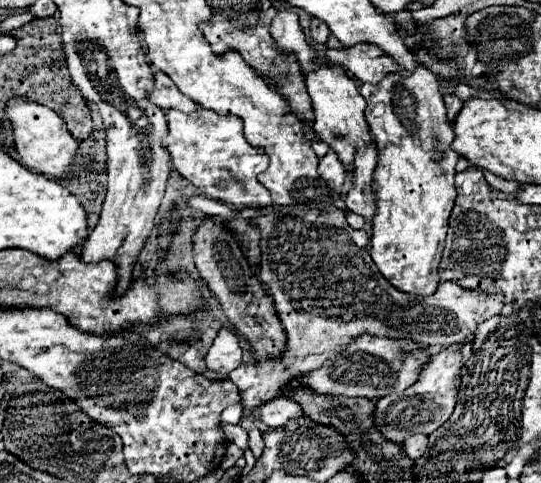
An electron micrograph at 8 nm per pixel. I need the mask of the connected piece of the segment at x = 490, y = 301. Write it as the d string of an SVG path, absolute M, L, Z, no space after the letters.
M329 205L325 209L301 209L301 207L277 207L275 213L257 215L249 219L255 229L261 233L259 249L261 249L261 261L259 261L259 277L267 285L275 309L279 313L279 319L283 323L283 329L287 333L287 349L281 359L271 361L259 361L255 365L241 365L233 373L229 373L229 379L239 387L241 399L245 409L259 407L261 403L279 397L279 391L283 385L287 385L293 377L309 373L319 369L325 361L335 359L343 347L347 347L355 337L369 333L375 337L391 337L391 339L407 339L415 341L417 345L429 347L449 347L453 343L465 343L471 339L475 329L497 315L503 307L501 295L485 295L477 291L469 291L459 287L457 283L441 283L433 295L409 295L399 289L395 289L385 277L379 273L379 269L373 265L373 259L367 253L369 237L363 229L351 229L345 221L345 213L337 209L335 205Z

